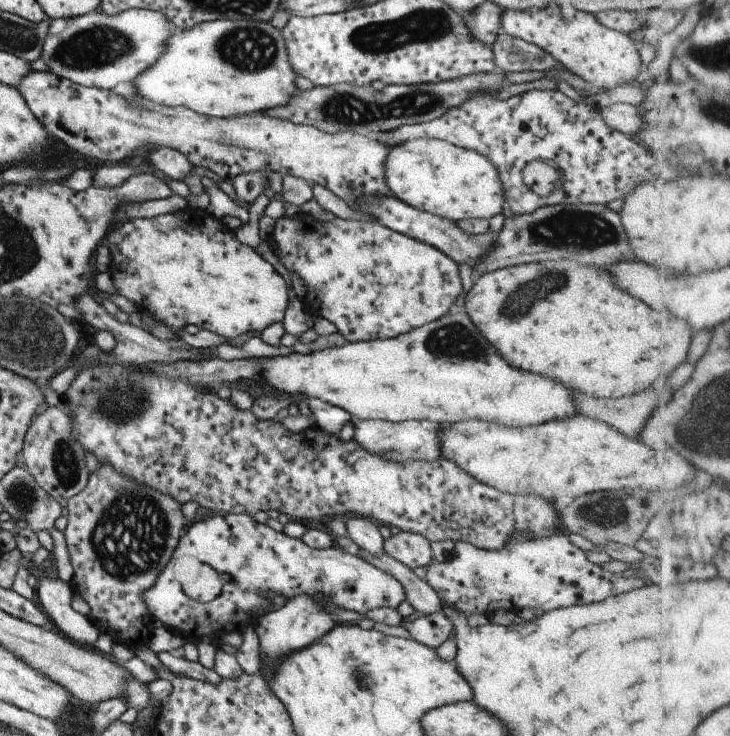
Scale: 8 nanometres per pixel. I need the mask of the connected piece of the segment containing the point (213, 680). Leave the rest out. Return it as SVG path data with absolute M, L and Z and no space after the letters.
M179 651L171 653L158 652L155 654L160 663L171 674L178 674L183 678L193 678L193 680L199 680L199 682L207 682L211 686L221 682L221 678L212 669L203 668L199 662L189 662Z

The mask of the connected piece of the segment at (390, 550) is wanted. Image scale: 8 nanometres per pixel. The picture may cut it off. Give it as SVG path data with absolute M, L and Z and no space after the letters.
M399 532L395 536L384 535L383 550L385 555L411 570L427 566L432 561L430 544L421 534Z

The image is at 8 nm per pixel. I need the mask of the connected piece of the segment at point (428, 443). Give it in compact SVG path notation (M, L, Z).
M359 419L351 420L353 427L352 440L355 440L363 450L373 452L385 460L425 460L425 462L433 462L439 456L439 448L437 448L437 436L435 436L435 428L437 424L431 422L379 422L379 420L367 420L361 422Z

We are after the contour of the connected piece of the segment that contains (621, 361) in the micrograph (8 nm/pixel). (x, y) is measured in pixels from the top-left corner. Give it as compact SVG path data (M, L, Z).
M544 260L538 263L516 264L510 267L495 269L491 272L483 273L475 278L474 285L467 290L464 297L464 311L467 313L469 320L474 324L479 335L481 335L497 352L503 360L507 360L509 366L525 370L525 372L535 372L539 376L549 376L555 378L557 382L565 384L567 388L579 390L585 396L595 396L595 398L619 398L619 396L629 396L629 394L637 394L647 390L647 386L659 378L659 376L669 376L677 366L685 362L687 352L691 348L691 328L685 320L673 316L671 312L653 312L651 308L647 308L643 302L639 302L637 298L631 298L629 294L621 292L619 288L615 288L609 280L609 276L601 270L597 270L595 266L585 266L585 264L577 264L577 262L569 262L569 260Z

